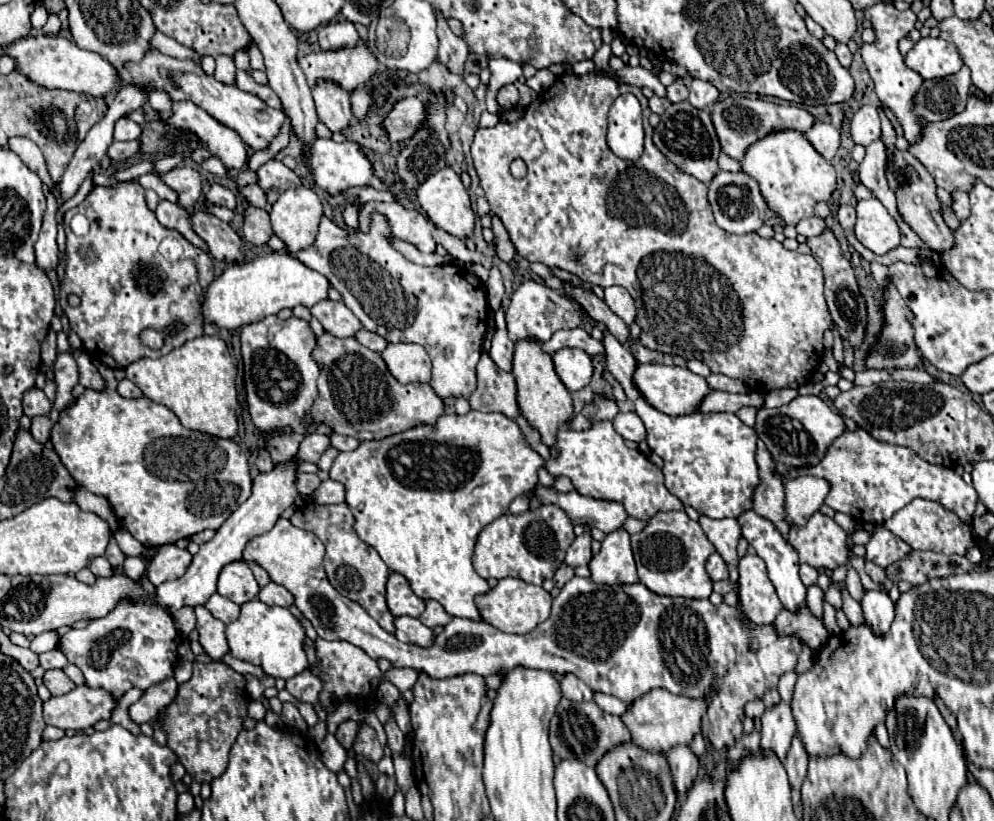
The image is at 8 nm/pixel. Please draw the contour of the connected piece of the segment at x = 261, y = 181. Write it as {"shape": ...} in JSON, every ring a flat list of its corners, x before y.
{"shape":[[271,158,257,170,257,184,265,194,269,194,269,190,273,188,279,192,285,192,287,188,301,186,301,178,293,170,289,170,283,162,277,162,275,158]]}

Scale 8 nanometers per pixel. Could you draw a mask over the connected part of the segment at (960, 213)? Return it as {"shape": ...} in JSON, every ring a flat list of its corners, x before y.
{"shape":[[953,192,951,194,953,196,953,212,955,212,955,216,959,218,959,222,963,222,963,220,967,220,967,216,969,216,969,196,965,194,965,192]]}

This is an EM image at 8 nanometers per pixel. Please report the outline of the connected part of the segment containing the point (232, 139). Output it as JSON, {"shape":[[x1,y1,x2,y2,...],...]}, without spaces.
{"shape":[[191,100,173,102,167,124,195,132,207,144,211,154,223,160,225,168,241,168,247,162,247,150,239,134,191,104]]}

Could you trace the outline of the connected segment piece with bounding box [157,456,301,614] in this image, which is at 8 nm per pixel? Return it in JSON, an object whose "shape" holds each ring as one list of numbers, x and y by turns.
{"shape":[[295,456,291,462,277,464,267,474,259,474,253,480,253,494,229,516,229,520,217,530,215,538,201,546,201,550,193,556,193,562,187,568,187,572,173,582,163,582,161,586,157,586,157,600,167,612,173,614,183,606,205,604,209,600,209,596,217,592,217,576,219,576,221,568,229,562,241,560,241,552,243,552,245,544,251,538,255,538,263,532,269,532,273,528,273,524,277,522,277,518,281,516,281,512,285,508,289,508,295,502,295,498,299,496,299,492,297,492,299,462,301,462,299,456]]}

